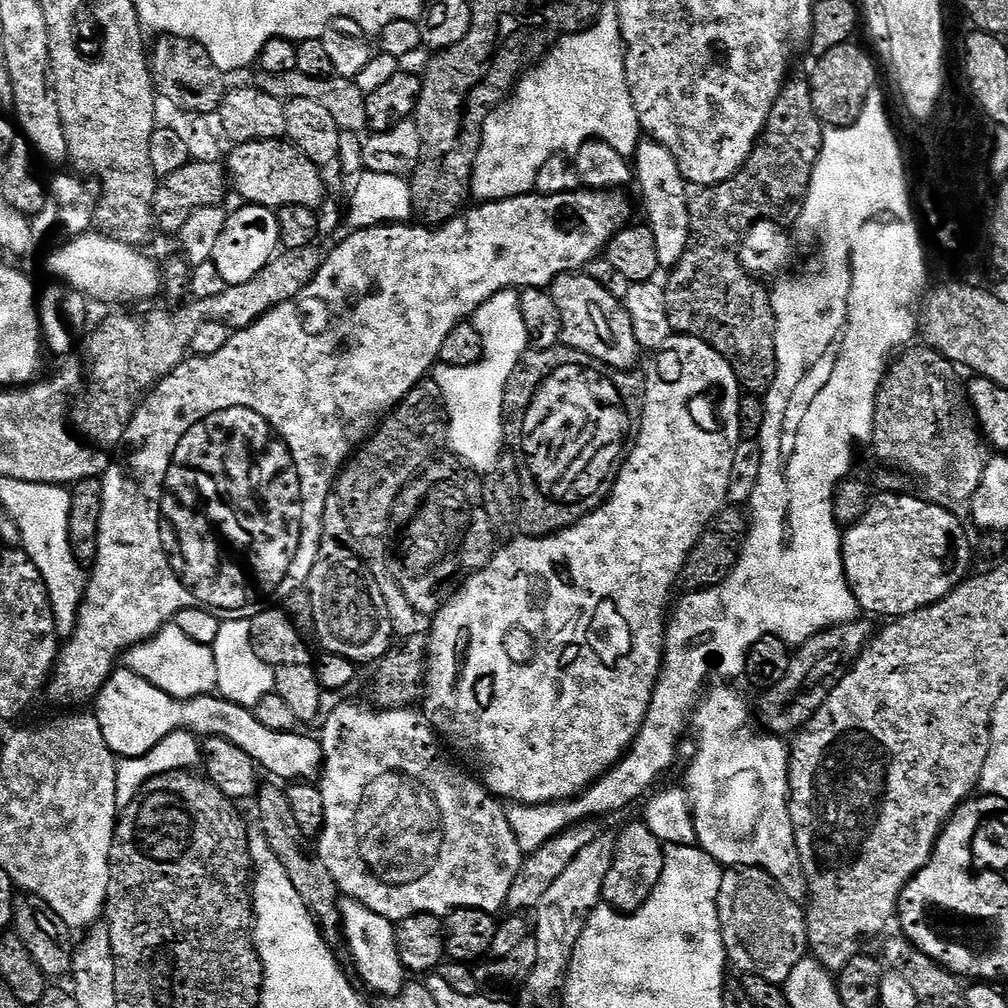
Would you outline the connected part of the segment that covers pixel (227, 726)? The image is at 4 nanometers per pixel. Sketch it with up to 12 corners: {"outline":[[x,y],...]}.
{"outline":[[116,670],[94,701],[106,746],[144,756],[172,732],[221,736],[263,771],[308,782],[319,739],[266,730],[216,694],[181,703]]}

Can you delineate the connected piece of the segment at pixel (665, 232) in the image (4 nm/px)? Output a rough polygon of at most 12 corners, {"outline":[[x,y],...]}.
{"outline":[[655,140],[636,146],[636,184],[658,258],[680,252],[686,181]]}

